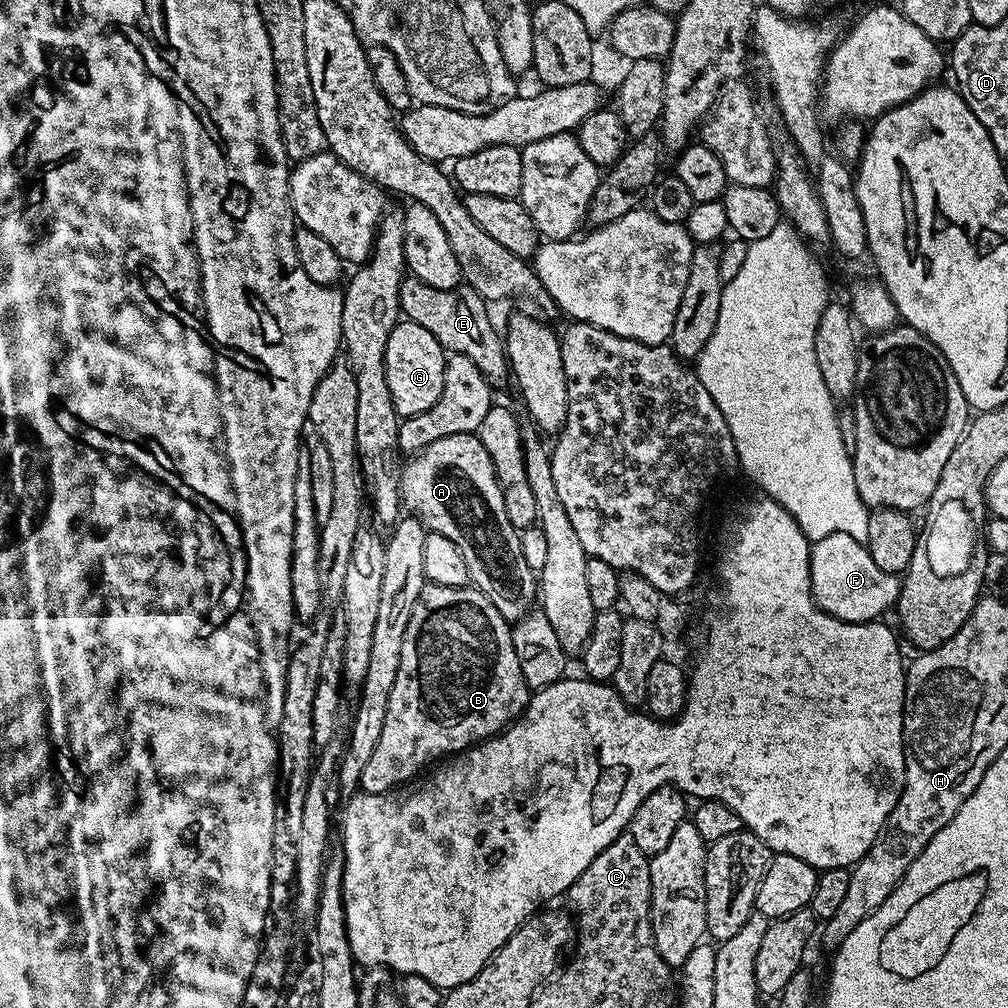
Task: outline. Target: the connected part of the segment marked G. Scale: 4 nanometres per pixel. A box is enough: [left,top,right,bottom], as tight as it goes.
[386,318,446,418]

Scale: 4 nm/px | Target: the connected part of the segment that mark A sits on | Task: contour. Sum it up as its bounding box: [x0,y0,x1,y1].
[400,432,538,622]

